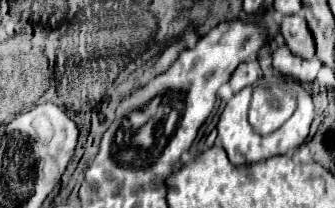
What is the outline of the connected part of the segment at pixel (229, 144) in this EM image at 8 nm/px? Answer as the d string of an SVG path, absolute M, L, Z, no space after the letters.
M245 87L241 89L239 93L235 93L235 97L225 105L221 117L219 117L219 123L217 123L217 131L219 131L219 143L221 147L225 149L225 153L229 155L229 161L233 165L251 165L251 163L259 163L263 159L269 159L269 157L275 157L275 155L285 155L287 151L291 149L297 149L299 145L303 145L303 141L307 139L309 135L309 127L311 127L311 121L315 117L313 113L313 103L311 103L311 95L309 93L301 93L299 95L299 103L297 103L297 109L295 113L291 115L291 119L287 123L283 123L281 129L277 129L275 133L267 135L267 137L261 137L257 135L249 121L247 121L247 109L249 109L249 97L251 97L251 87Z

